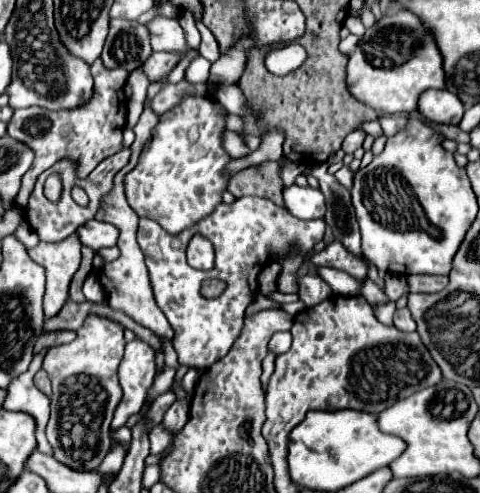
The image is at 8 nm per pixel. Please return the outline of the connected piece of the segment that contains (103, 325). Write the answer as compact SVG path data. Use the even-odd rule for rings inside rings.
M90 315L88 321L84 321L84 325L78 331L78 337L68 343L68 345L58 345L48 349L42 369L48 373L50 381L52 381L52 413L50 413L50 421L46 425L46 439L52 445L54 457L56 461L68 465L70 469L76 471L94 471L102 459L106 457L106 453L110 451L110 423L114 417L114 409L120 403L122 397L122 389L118 383L118 365L122 361L124 355L124 327L108 321L104 317L96 317Z

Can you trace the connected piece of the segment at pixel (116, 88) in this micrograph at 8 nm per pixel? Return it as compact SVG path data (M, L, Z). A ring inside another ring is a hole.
M96 59L92 63L94 77L94 93L90 101L76 109L48 111L40 107L26 107L14 111L8 123L8 135L16 141L22 141L34 151L34 163L22 177L22 187L16 197L18 207L26 207L28 197L34 189L34 183L42 171L52 167L62 157L70 157L78 163L78 175L88 177L88 173L106 157L118 153L122 149L122 129L126 125L126 97L124 83L128 79L128 71L124 69L104 69L102 61Z

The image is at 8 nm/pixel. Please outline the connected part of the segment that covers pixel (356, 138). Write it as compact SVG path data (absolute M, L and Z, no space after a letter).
M362 129L352 131L352 133L344 139L344 143L342 143L342 151L344 151L344 153L354 153L358 147L362 147L364 139L366 139L366 133L364 133Z

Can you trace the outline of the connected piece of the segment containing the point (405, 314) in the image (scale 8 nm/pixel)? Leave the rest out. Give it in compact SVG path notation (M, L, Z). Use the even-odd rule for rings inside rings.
M406 307L394 313L394 327L398 327L400 331L416 331L416 323Z

